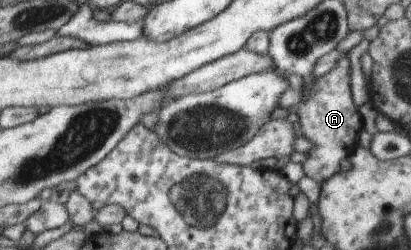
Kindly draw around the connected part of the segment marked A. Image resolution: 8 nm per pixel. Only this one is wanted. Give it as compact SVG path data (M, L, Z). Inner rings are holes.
M347 56L339 58L337 64L327 74L315 77L311 82L309 96L305 96L293 110L299 118L301 134L313 144L313 148L306 153L307 158L301 164L304 175L322 183L332 177L339 170L339 162L347 154L351 154L357 132L361 130L361 124L355 124L359 122L359 114L355 112L355 104L351 100Z

